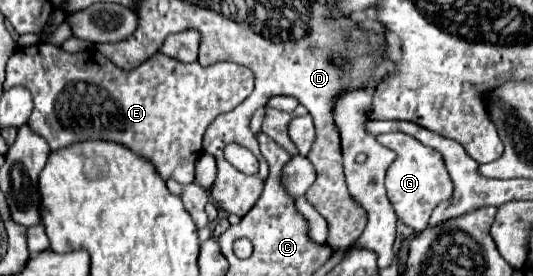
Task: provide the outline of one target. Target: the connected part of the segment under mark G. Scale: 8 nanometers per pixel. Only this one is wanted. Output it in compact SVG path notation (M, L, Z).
M402 132L380 134L378 142L398 154L394 164L387 169L385 176L387 196L392 202L398 218L412 230L424 230L428 226L430 214L436 208L436 204L440 204L452 196L452 180L448 178L442 156L436 150L424 146L416 138L402 134Z

